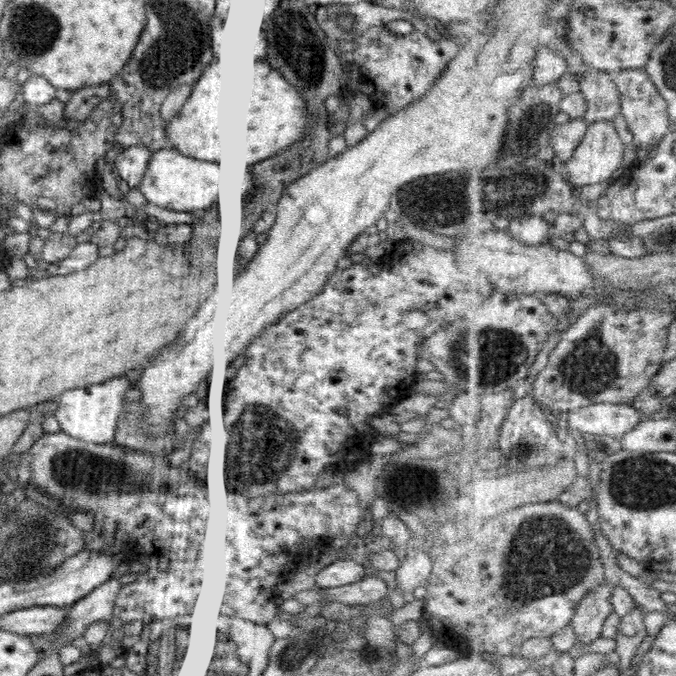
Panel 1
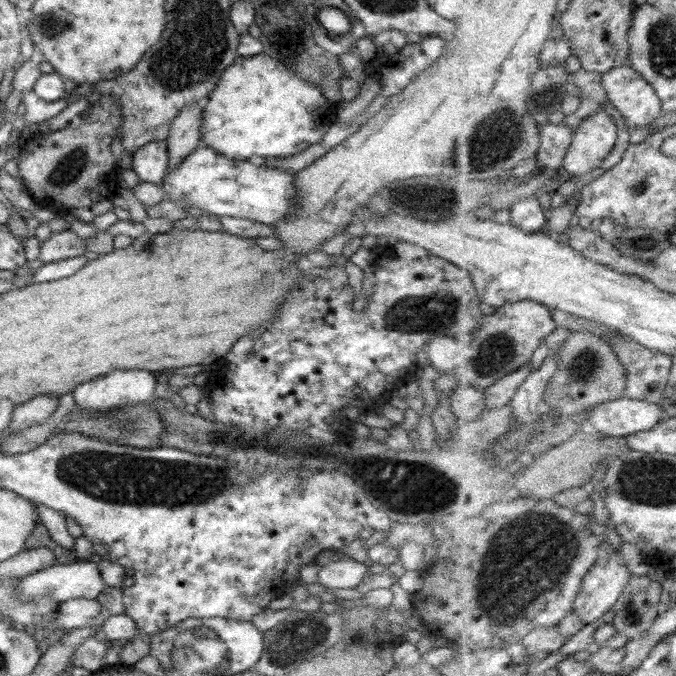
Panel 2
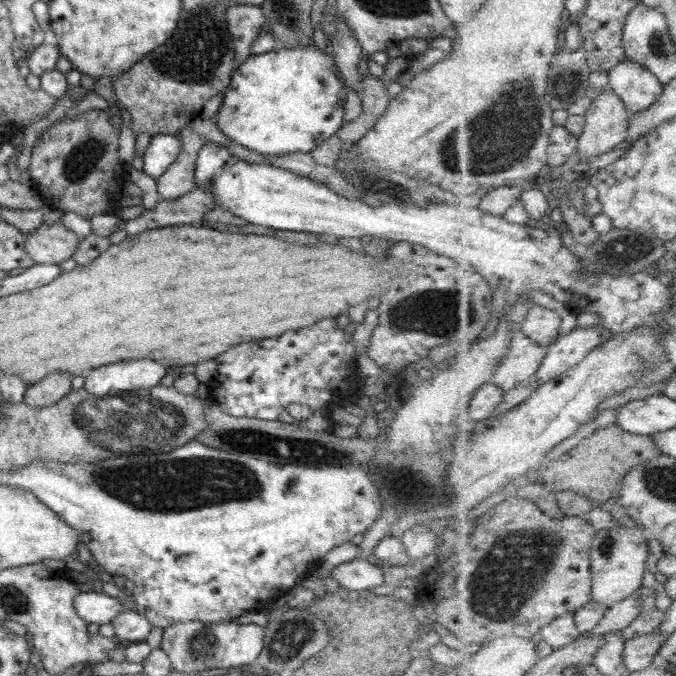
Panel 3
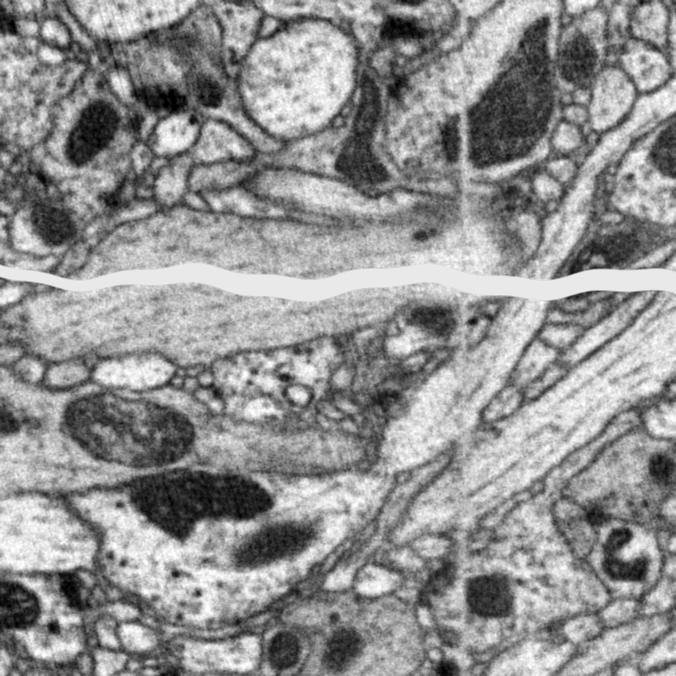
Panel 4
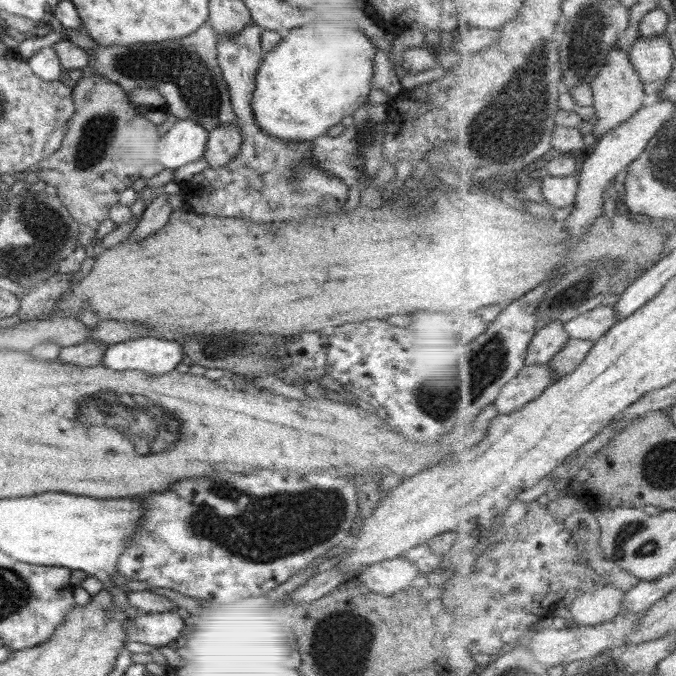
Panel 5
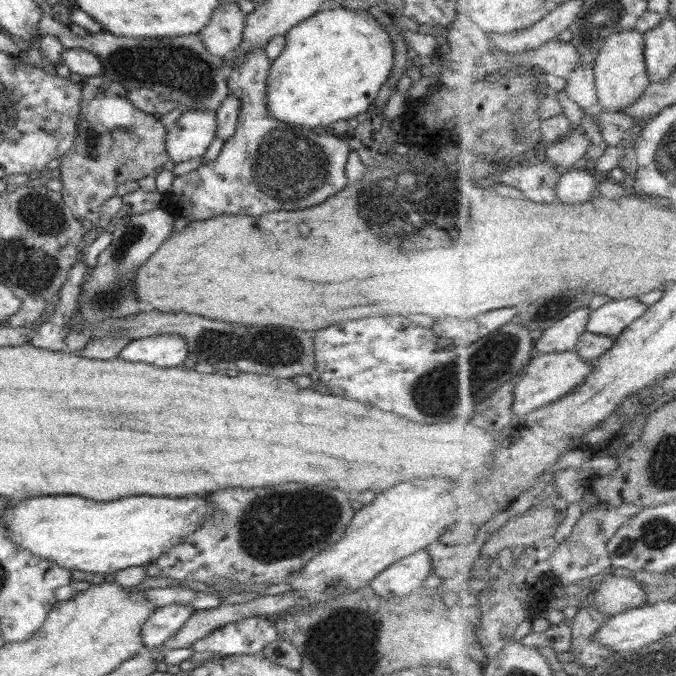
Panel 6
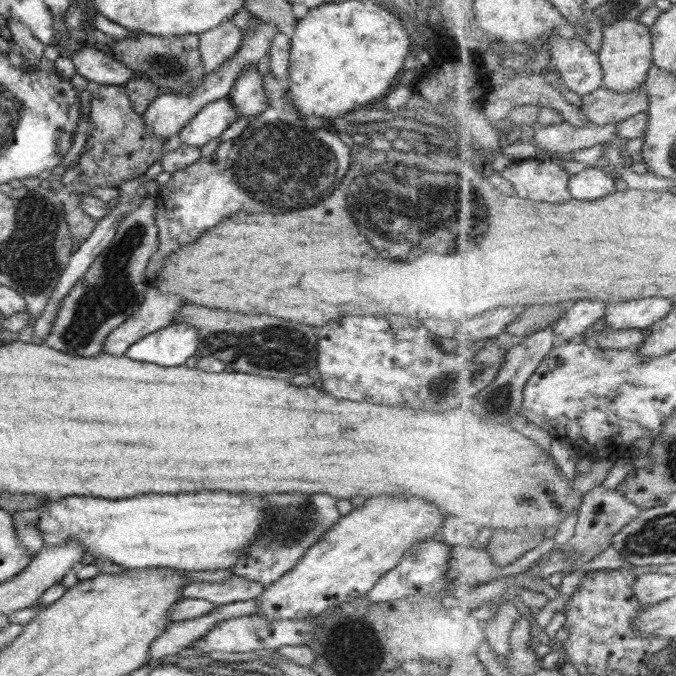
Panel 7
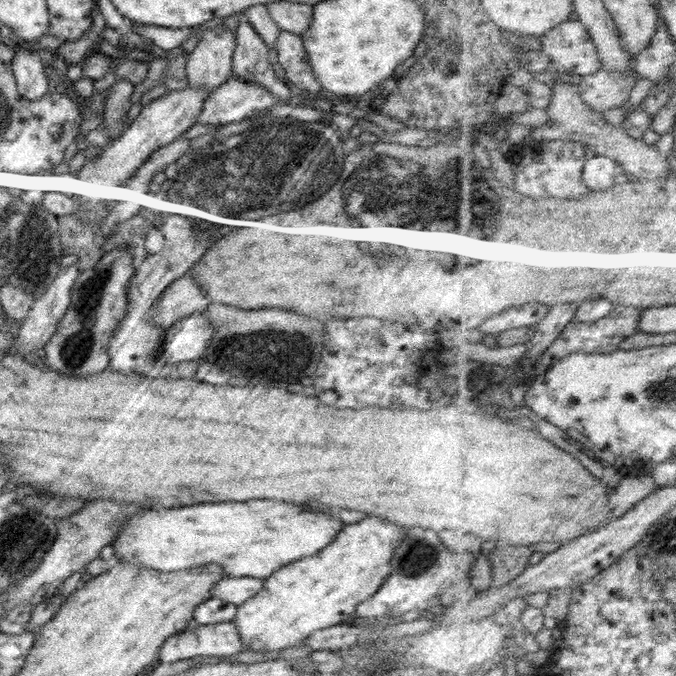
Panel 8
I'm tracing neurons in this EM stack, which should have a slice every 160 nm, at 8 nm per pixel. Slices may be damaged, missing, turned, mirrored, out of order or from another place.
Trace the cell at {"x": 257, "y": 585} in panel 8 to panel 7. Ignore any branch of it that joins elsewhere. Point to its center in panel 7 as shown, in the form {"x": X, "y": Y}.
{"x": 234, "y": 590}

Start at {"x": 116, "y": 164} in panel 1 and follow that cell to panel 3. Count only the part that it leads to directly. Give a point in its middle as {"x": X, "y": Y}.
{"x": 162, "y": 151}

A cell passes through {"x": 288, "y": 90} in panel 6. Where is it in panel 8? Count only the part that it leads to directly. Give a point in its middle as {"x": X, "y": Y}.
{"x": 355, "y": 42}

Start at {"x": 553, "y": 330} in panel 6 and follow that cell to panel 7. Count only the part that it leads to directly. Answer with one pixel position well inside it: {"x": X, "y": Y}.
{"x": 582, "y": 315}

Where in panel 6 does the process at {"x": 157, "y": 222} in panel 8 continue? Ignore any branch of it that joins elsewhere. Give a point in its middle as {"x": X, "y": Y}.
{"x": 267, "y": 166}

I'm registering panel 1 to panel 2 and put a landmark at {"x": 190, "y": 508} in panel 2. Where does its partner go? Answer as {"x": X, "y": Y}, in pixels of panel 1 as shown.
{"x": 182, "y": 507}

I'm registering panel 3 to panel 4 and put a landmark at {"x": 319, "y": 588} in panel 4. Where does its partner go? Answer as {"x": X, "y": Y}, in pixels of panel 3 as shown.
{"x": 319, "y": 580}

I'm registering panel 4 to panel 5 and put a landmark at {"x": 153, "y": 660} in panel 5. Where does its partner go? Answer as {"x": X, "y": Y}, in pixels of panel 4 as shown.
{"x": 152, "y": 670}

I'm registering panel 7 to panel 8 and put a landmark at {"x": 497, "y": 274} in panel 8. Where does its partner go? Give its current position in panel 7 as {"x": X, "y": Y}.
{"x": 498, "y": 266}

